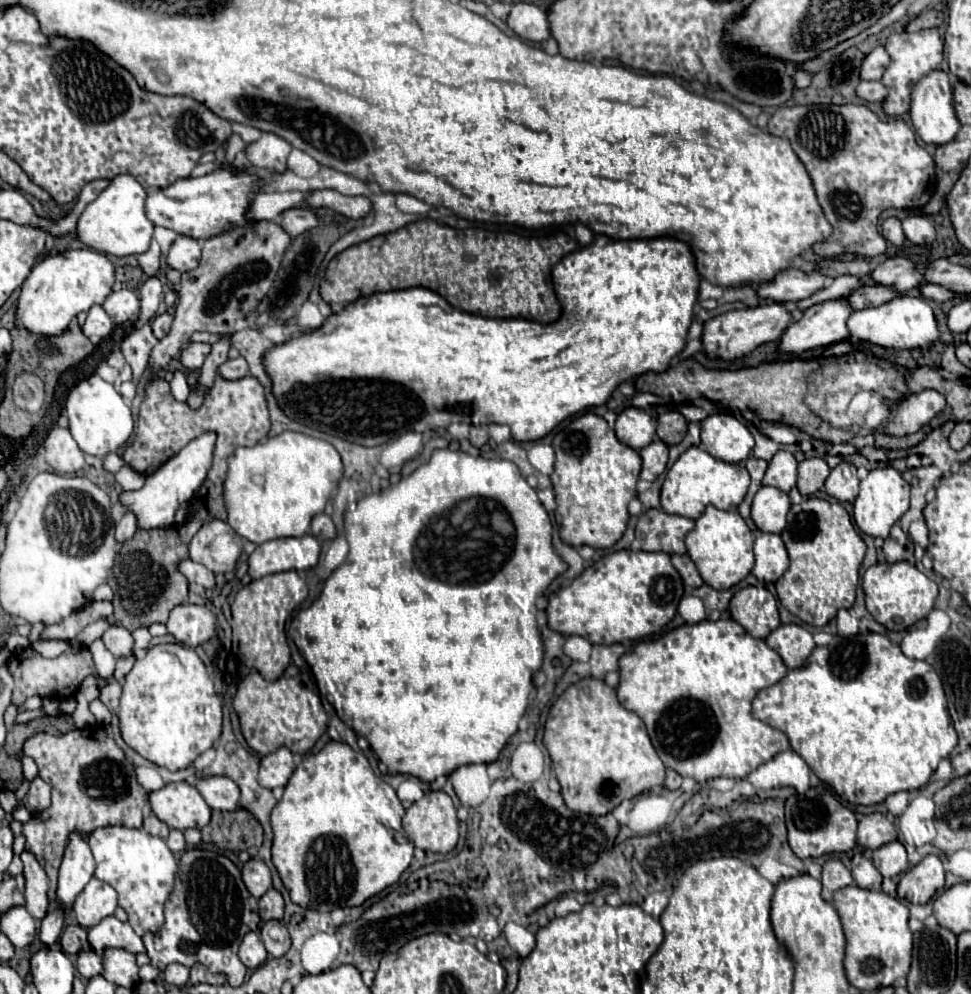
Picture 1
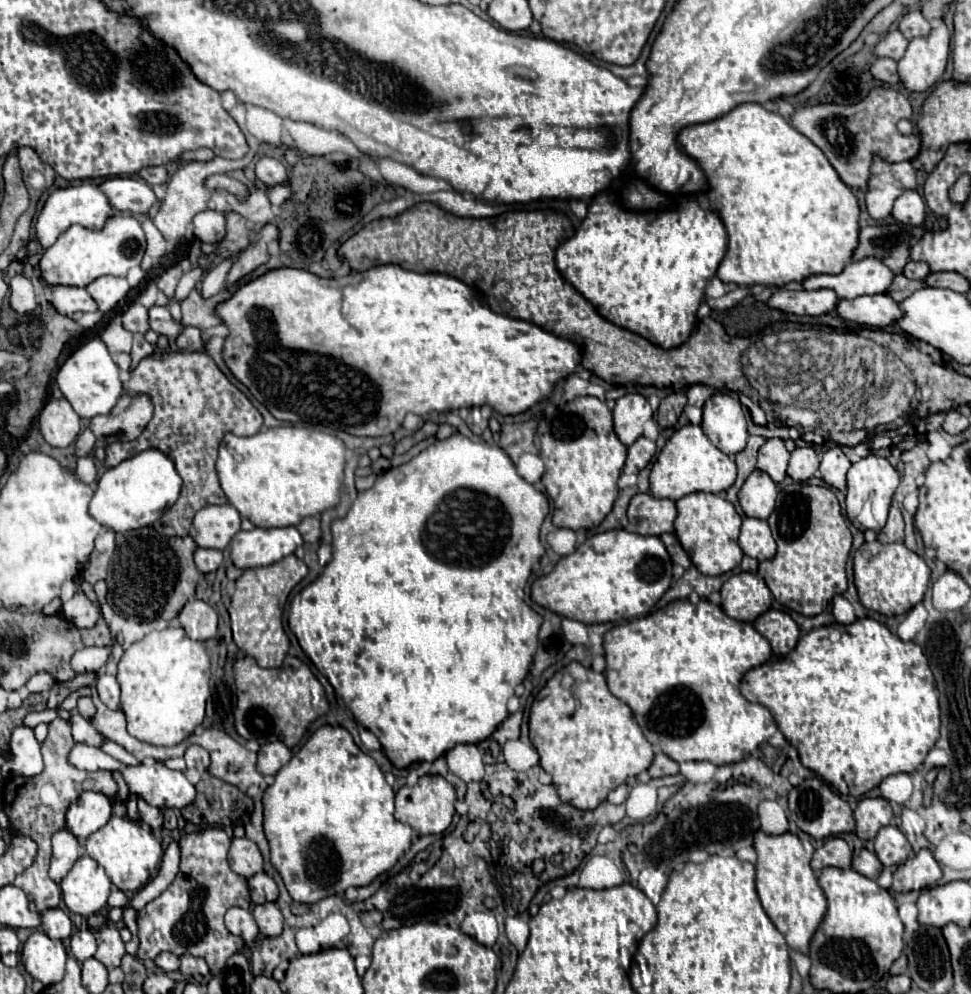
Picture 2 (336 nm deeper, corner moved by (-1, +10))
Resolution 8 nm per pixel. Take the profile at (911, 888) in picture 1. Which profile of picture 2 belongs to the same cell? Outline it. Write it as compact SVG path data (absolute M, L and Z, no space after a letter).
M920 849L914 857L898 865L892 881L894 893L908 893L920 891L930 885L936 885L942 879L942 869L934 859L930 849Z

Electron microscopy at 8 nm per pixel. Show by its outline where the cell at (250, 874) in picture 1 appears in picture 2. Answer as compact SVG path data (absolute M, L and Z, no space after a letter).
M246 837L232 839L232 847L228 851L228 861L230 861L230 869L246 879L264 871L262 869L262 853L260 853L258 845Z

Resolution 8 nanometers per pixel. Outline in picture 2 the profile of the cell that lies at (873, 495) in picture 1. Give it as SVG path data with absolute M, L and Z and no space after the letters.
M870 453L868 457L864 457L858 463L854 463L850 467L850 471L848 471L848 493L846 493L846 509L848 509L850 523L854 527L858 527L858 529L866 529L858 521L858 515L860 515L864 503L870 501L870 505L872 505L872 517L876 519L878 527L884 527L886 519L888 519L888 509L890 509L890 503L892 503L892 495L894 495L898 483L900 483L898 471L884 457L876 457L876 455Z

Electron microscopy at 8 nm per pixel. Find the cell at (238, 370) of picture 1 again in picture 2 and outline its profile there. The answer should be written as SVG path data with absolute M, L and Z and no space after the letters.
M184 327L182 333L176 339L176 345L182 351L194 351L194 353L204 353L206 351L206 343L202 341L200 329L196 329L196 327Z

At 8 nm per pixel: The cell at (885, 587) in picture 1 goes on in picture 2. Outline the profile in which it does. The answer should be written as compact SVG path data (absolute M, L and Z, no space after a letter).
M864 543L854 553L854 585L858 589L860 603L866 609L878 611L882 615L904 615L916 603L924 599L930 583L930 567L926 561L910 551L904 543Z

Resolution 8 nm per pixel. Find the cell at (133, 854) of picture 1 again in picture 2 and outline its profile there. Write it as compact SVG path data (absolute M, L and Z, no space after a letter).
M112 815L104 827L100 827L94 835L88 837L84 849L98 865L104 867L112 885L124 893L136 893L146 887L146 883L156 877L160 859L164 855L160 841L148 829L144 829L140 823L130 821L128 817L116 815Z

